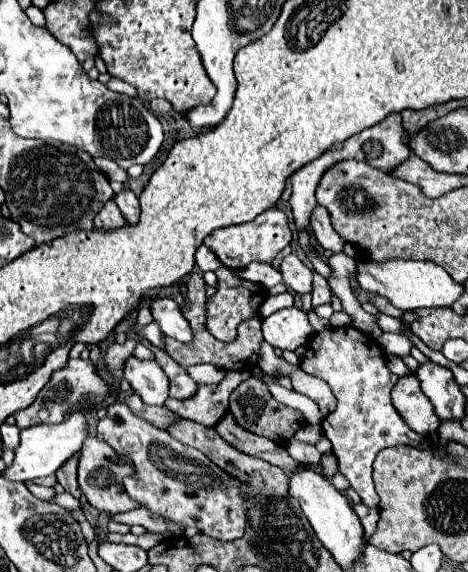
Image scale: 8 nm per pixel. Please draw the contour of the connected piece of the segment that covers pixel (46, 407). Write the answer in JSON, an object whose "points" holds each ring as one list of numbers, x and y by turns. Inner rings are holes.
{"points":[[68,360,68,364,60,370,56,370,50,378,50,382,40,390,38,398,24,410,16,412,16,426,20,430,24,428,30,428,30,426,36,426,36,424,58,424,66,418,66,414,76,408,76,404,82,400,82,402,88,402,88,404,98,404,102,402,108,394,112,392,112,388,96,374,94,370,94,364,90,360]]}

